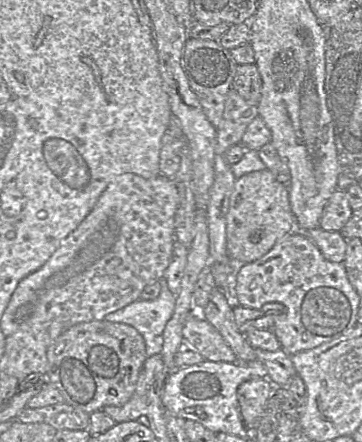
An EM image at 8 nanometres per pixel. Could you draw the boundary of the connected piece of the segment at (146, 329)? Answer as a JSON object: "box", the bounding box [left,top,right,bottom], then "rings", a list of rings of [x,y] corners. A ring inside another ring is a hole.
{"box":[104,279,176,357],"rings":[[[164,279],[159,282],[161,291],[156,299],[137,300],[104,318],[108,322],[134,327],[144,338],[148,357],[161,354],[164,329],[175,309],[176,296],[169,290]]]}

